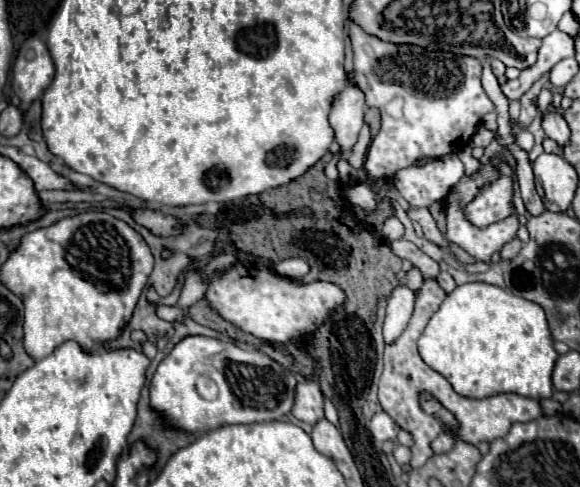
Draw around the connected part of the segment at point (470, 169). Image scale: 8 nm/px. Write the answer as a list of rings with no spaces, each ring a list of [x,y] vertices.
[[[463,153],[463,165],[465,165],[465,175],[475,175],[485,163],[479,159],[473,159],[471,153]]]

